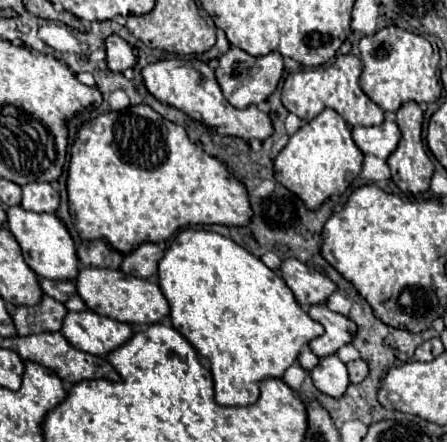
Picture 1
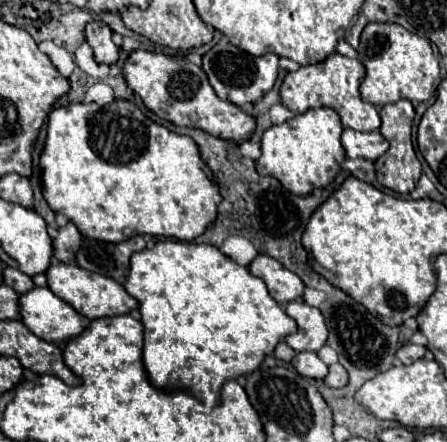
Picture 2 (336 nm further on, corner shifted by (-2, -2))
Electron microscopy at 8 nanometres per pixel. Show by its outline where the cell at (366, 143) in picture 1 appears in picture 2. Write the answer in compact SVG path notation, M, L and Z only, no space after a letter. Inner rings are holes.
M351 128L343 130L341 142L349 158L367 158L377 160L381 154L387 152L387 140L381 136L379 130L373 132L357 132Z

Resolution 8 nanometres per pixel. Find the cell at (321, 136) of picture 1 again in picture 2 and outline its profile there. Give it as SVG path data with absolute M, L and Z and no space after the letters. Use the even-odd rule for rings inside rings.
M315 108L305 114L295 116L293 120L271 126L261 138L261 158L257 160L257 170L263 176L277 178L285 190L307 196L315 188L329 186L341 170L341 162L347 158L341 144L343 124L335 110Z

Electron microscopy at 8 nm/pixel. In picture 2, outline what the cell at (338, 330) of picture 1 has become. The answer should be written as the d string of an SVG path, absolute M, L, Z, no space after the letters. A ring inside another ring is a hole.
M289 302L285 312L297 322L297 332L287 336L285 342L295 350L295 352L317 352L321 346L327 344L327 324L325 324L325 318L323 314L305 304L305 302Z

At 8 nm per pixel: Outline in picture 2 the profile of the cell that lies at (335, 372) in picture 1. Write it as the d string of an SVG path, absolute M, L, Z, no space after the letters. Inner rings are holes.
M299 352L293 362L295 370L305 376L305 378L313 378L313 380L323 380L329 374L327 364L315 354L315 352Z

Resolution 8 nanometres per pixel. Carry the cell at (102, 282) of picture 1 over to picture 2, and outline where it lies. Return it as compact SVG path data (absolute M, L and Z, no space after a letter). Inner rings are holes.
M53 262L47 268L47 282L49 290L65 300L69 306L73 306L81 316L95 320L95 318L105 318L105 316L121 316L121 314L131 314L133 310L139 308L139 302L127 294L127 290L115 282L113 278L107 278L103 274L95 274L89 270L79 268L77 264L63 264L63 262Z

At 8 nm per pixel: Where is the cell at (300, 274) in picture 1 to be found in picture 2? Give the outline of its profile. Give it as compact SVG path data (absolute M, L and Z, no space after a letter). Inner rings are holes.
M259 254L251 264L249 264L249 272L257 278L261 278L267 288L269 294L279 302L279 304L289 304L291 300L297 300L303 296L303 282L301 278L287 270L283 264L279 264L275 258Z

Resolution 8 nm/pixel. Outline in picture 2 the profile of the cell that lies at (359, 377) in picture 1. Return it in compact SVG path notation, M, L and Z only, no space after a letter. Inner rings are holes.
M331 364L329 366L329 374L323 380L327 386L331 388L343 388L347 384L347 370L343 370L341 364Z

